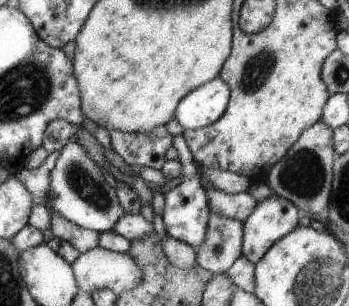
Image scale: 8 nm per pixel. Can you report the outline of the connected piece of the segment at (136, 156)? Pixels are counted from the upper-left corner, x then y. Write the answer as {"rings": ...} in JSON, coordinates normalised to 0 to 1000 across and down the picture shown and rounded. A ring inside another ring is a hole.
{"rings":[[[470,412],[424,435],[309,425],[318,480],[370,539],[461,552],[476,487],[493,477],[493,444]]]}

